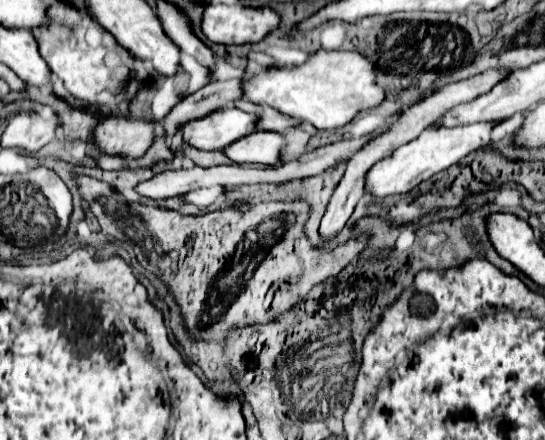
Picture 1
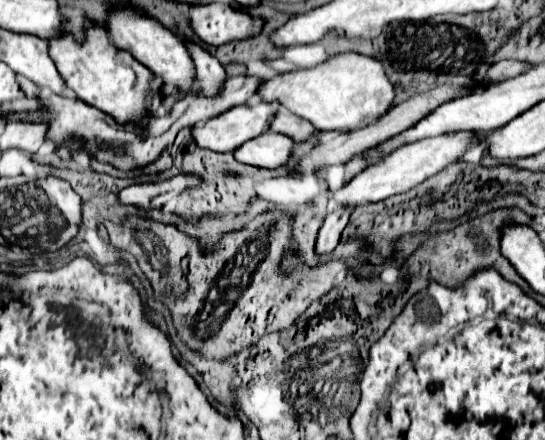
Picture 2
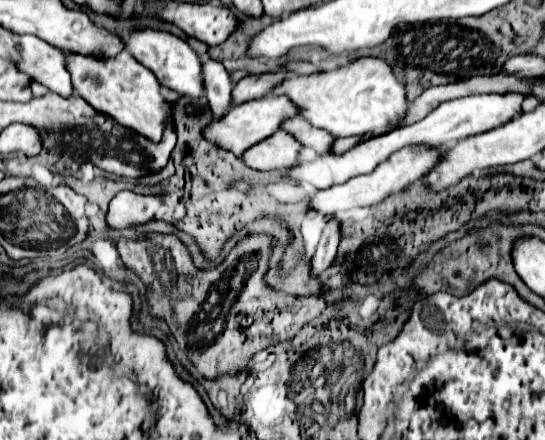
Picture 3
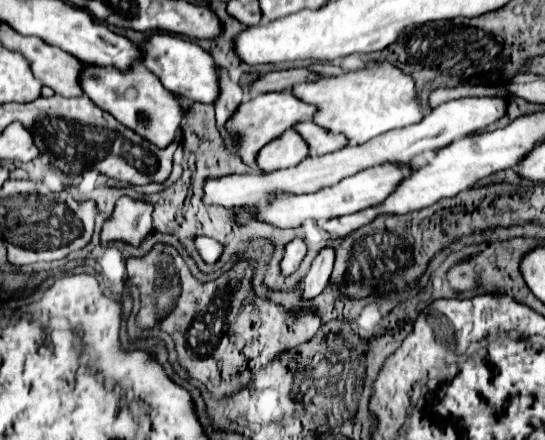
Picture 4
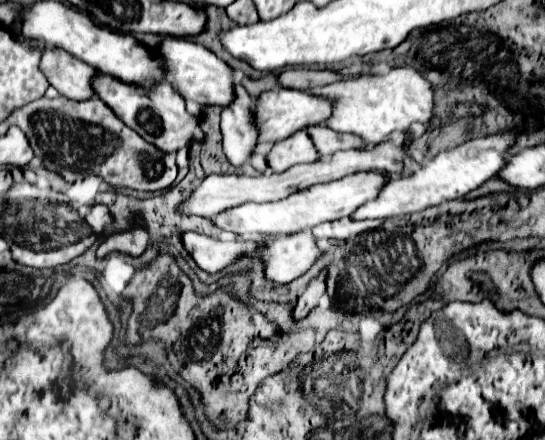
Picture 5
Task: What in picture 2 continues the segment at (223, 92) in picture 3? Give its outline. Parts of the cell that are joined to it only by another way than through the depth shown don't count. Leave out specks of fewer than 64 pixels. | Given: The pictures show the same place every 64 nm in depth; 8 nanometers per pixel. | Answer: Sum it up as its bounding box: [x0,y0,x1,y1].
[184,40,226,96]

